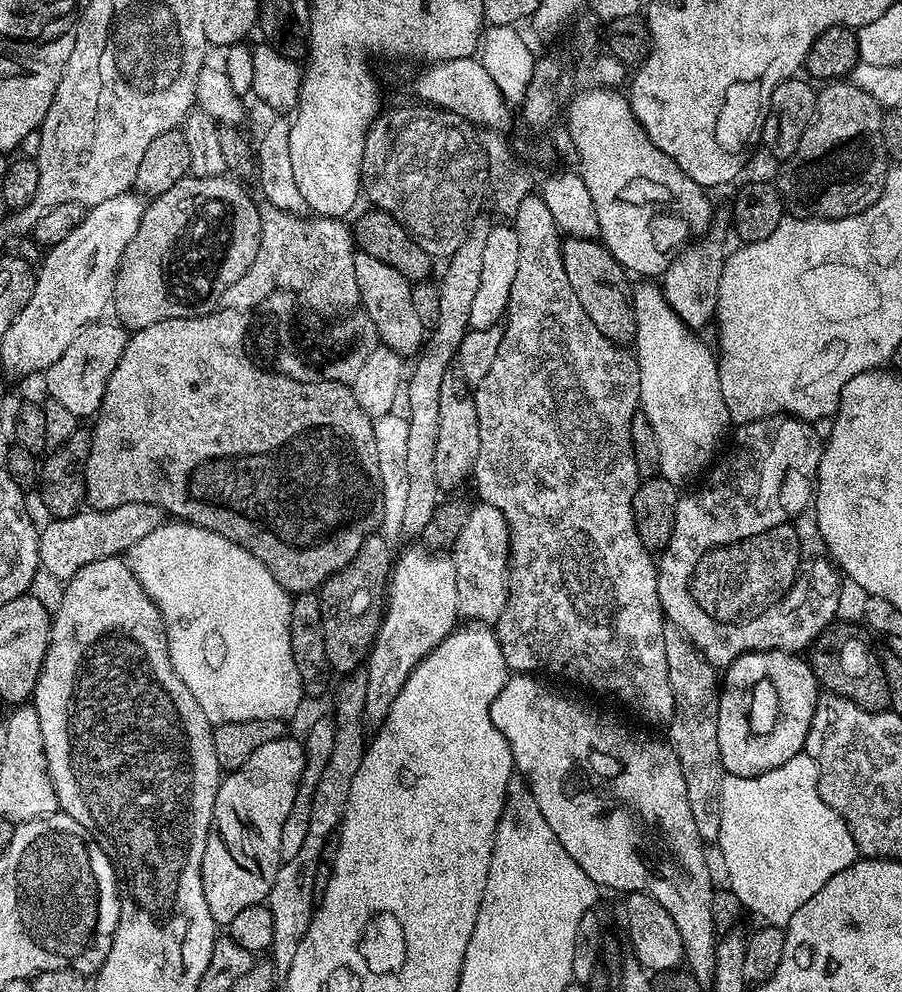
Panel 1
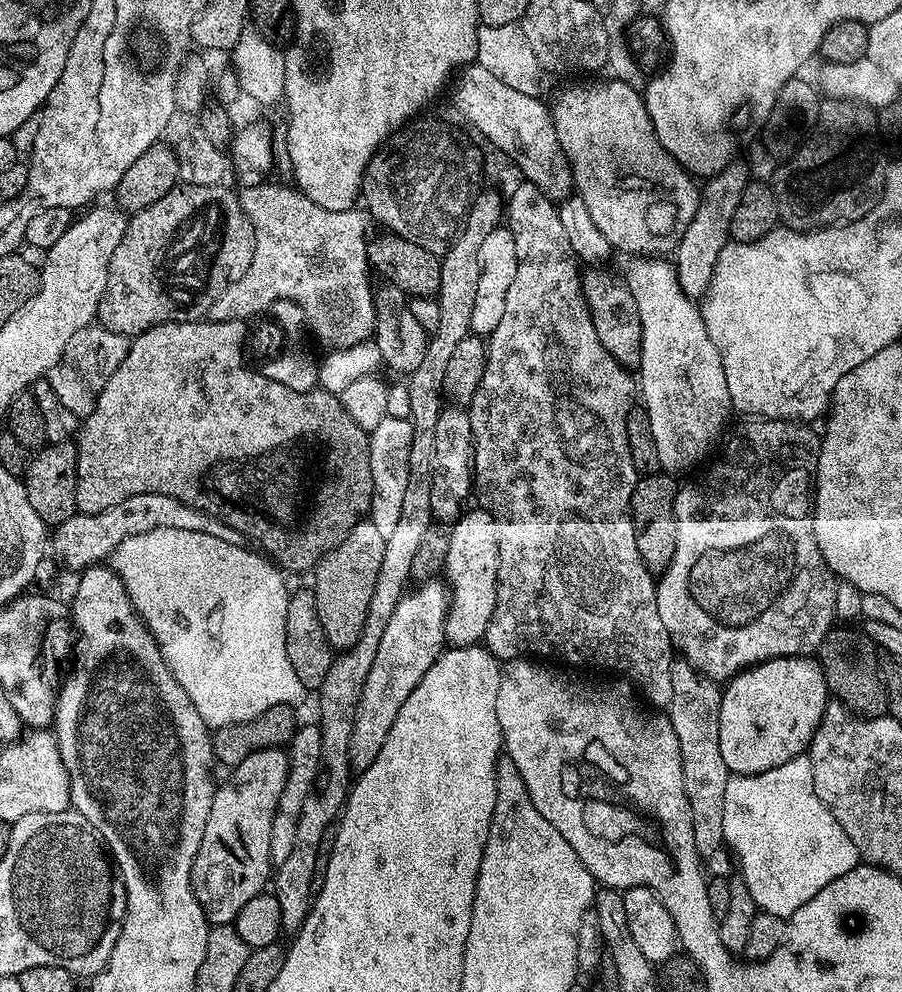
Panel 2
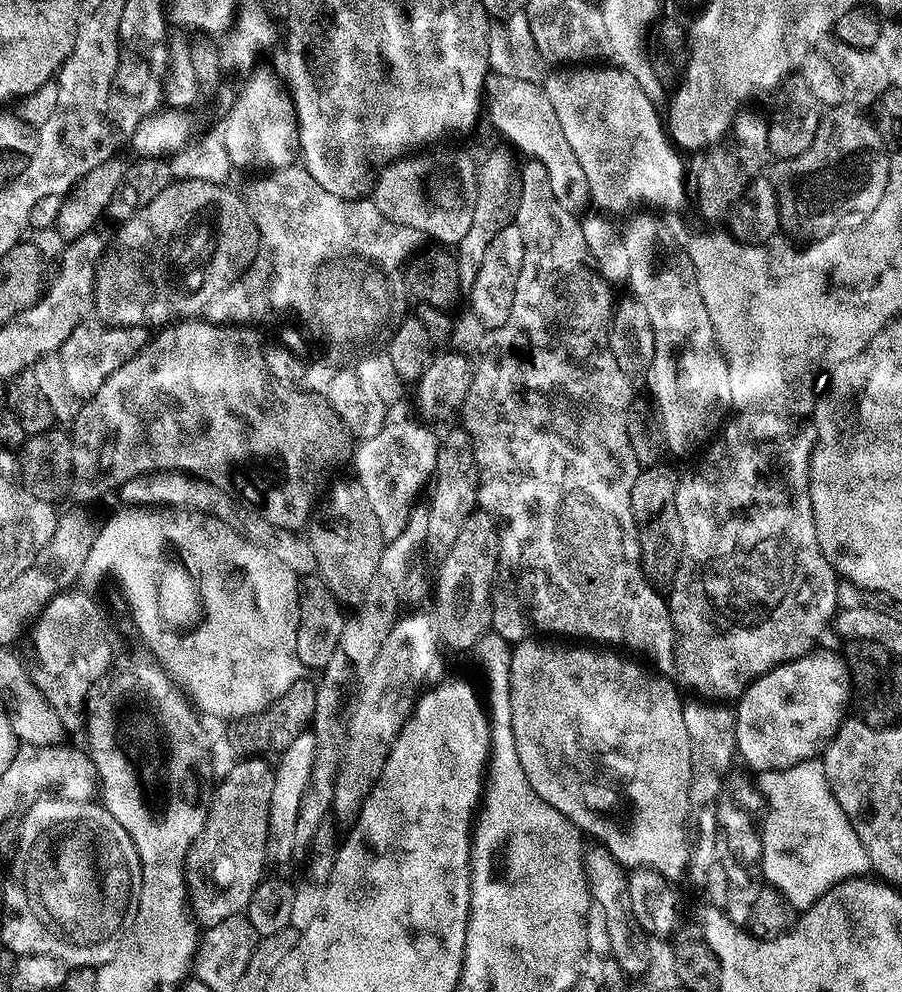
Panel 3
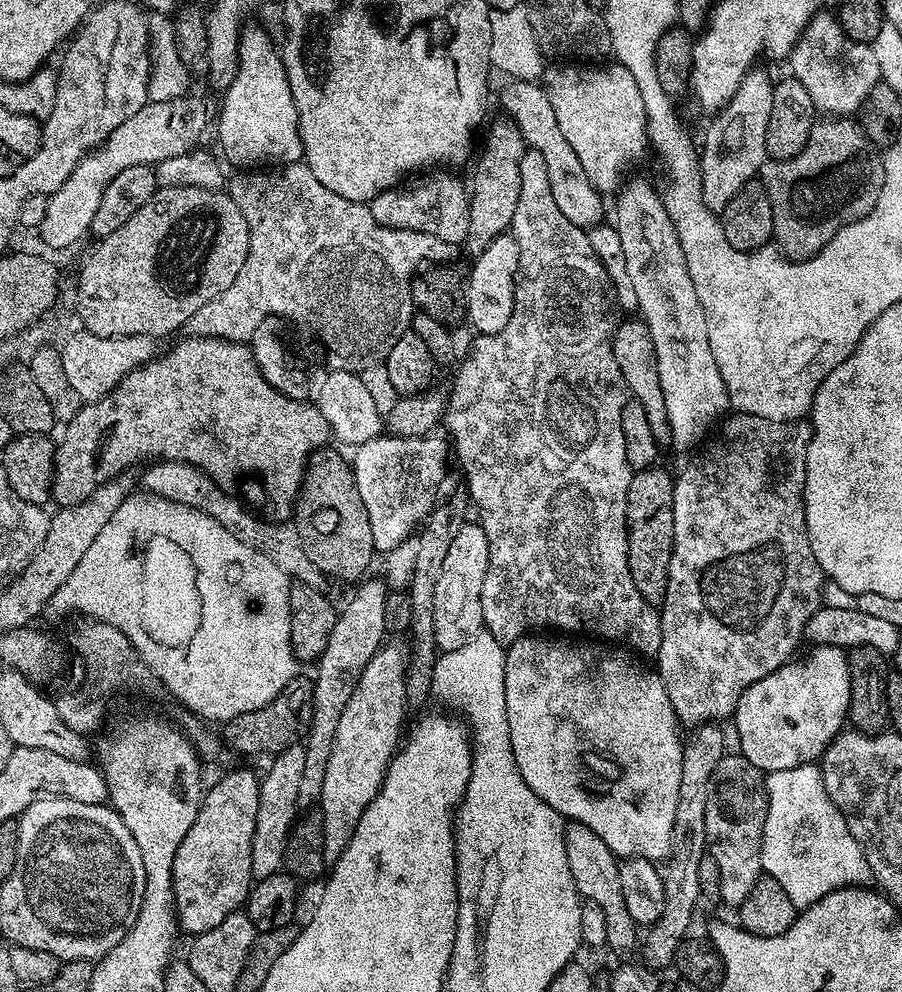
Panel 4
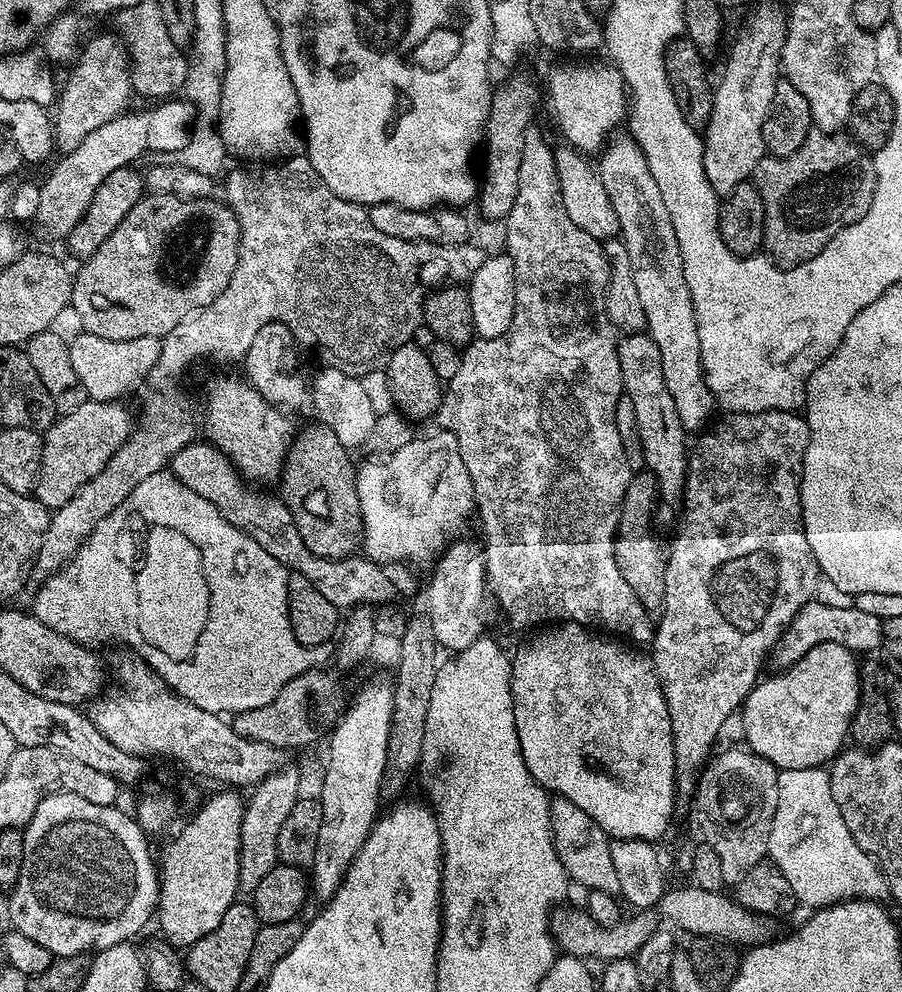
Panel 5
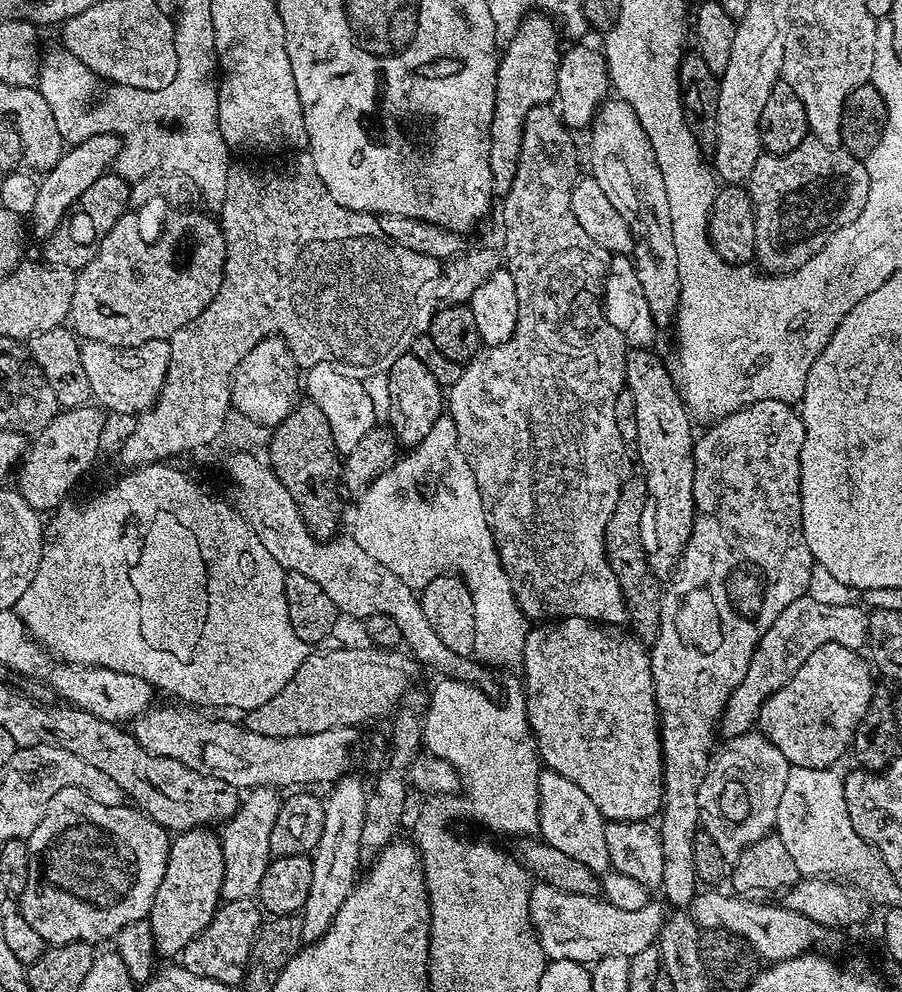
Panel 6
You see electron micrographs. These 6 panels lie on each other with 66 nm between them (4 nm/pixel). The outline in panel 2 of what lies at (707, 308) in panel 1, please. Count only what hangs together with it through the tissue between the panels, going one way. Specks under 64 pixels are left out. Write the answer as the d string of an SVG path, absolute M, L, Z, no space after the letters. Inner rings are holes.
M733 162L717 174L717 176L707 177L700 193L700 205L686 230L680 236L674 249L674 267L676 277L682 286L684 295L691 298L703 297L708 291L710 278L714 272L714 266L718 262L718 254L730 242L728 231L730 230L730 218L734 218L734 210L738 202L742 199L742 190L750 182L748 168L741 162Z

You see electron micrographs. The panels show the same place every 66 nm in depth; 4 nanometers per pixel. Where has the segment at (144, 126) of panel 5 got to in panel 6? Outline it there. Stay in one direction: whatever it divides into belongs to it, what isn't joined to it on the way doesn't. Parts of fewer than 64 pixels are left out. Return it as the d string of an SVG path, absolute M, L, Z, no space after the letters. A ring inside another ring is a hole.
M112 133L92 135L86 142L69 147L62 158L55 163L54 167L48 169L38 183L35 203L28 215L31 235L38 237L38 240L47 239L61 224L68 212L75 207L76 200L82 196L83 191L115 163L119 152L119 137Z

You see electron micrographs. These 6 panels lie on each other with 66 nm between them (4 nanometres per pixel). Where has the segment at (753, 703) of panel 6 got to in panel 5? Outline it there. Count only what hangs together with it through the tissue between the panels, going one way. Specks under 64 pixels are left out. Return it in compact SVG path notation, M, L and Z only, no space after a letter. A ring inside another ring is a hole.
M810 603L802 606L802 610L785 628L779 642L770 653L771 663L776 663L777 669L783 670L810 654L814 646L822 646L822 642L838 642L838 646L846 646L857 654L872 654L884 642L884 626L874 614L866 614L856 607L826 606L825 604Z

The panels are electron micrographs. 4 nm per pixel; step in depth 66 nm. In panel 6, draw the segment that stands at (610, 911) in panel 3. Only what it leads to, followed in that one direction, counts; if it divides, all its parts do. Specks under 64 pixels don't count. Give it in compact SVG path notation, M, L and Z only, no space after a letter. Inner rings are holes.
M551 770L541 771L538 778L538 814L540 826L539 839L554 846L554 850L562 850L566 858L574 858L586 870L604 874L610 868L610 854L606 851L605 818L592 802L586 798L574 782L562 778L562 774Z

